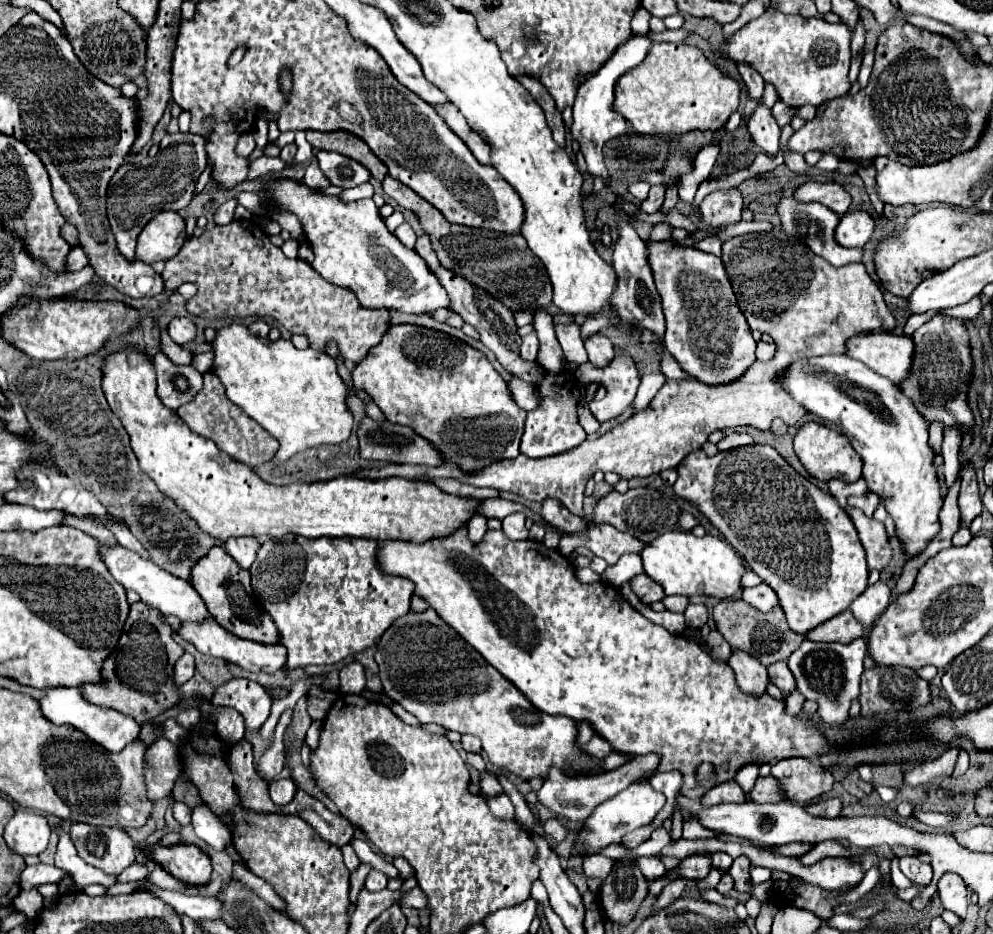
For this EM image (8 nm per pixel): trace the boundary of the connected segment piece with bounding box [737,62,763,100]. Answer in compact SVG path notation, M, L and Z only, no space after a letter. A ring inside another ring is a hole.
M739 62L739 64L737 64L737 70L739 70L743 82L747 84L749 96L751 96L753 100L761 98L761 96L763 96L763 78L761 78L761 74L759 74L757 70L753 70L753 66L747 64L747 62Z

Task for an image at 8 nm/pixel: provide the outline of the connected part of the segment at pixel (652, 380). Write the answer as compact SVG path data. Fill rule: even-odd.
M645 374L641 378L641 384L639 384L639 390L637 390L637 396L635 396L635 402L633 402L633 408L635 412L639 412L639 408L645 408L653 396L657 394L657 390L663 386L667 378L663 374Z

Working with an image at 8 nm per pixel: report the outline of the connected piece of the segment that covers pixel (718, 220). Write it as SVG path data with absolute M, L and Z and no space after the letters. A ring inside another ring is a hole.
M739 190L711 192L699 206L701 222L709 230L737 224L741 220L741 210L743 210L743 196Z

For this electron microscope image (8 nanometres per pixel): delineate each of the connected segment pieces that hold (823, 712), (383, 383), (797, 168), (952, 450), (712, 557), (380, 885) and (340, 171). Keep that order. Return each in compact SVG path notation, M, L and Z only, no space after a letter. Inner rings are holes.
M853 640L849 644L803 644L789 656L789 668L797 680L797 690L807 700L817 702L817 714L821 726L843 726L849 718L849 706L859 696L859 682L863 674L863 660L867 654L865 640Z
M397 324L385 332L383 340L369 350L351 374L355 388L363 388L389 422L411 426L419 436L435 444L447 462L459 464L465 472L519 456L525 410L513 402L505 380L491 362L459 338L417 324Z
M787 154L787 156L785 156L785 164L789 166L789 170L793 170L793 172L797 172L797 174L805 174L805 172L809 170L809 166L807 166L807 162L803 160L801 154Z
M949 428L943 438L943 476L945 486L953 488L953 484L959 478L959 444L961 444L961 432L957 428Z
M681 528L663 532L657 540L647 544L647 548L641 552L641 558L645 574L651 576L657 584L661 584L665 594L679 594L679 596L703 594L719 600L731 600L741 592L743 588L741 578L747 570L741 558L723 538L711 534L697 538Z
M371 870L367 880L365 880L365 888L369 892L377 892L377 890L383 890L385 886L387 886L387 876L383 872L379 872L379 870Z
M321 150L321 152L317 152L317 162L319 162L323 174L335 186L353 188L353 186L359 186L359 184L371 180L371 172L363 164L359 164L357 160L351 160L347 156Z

